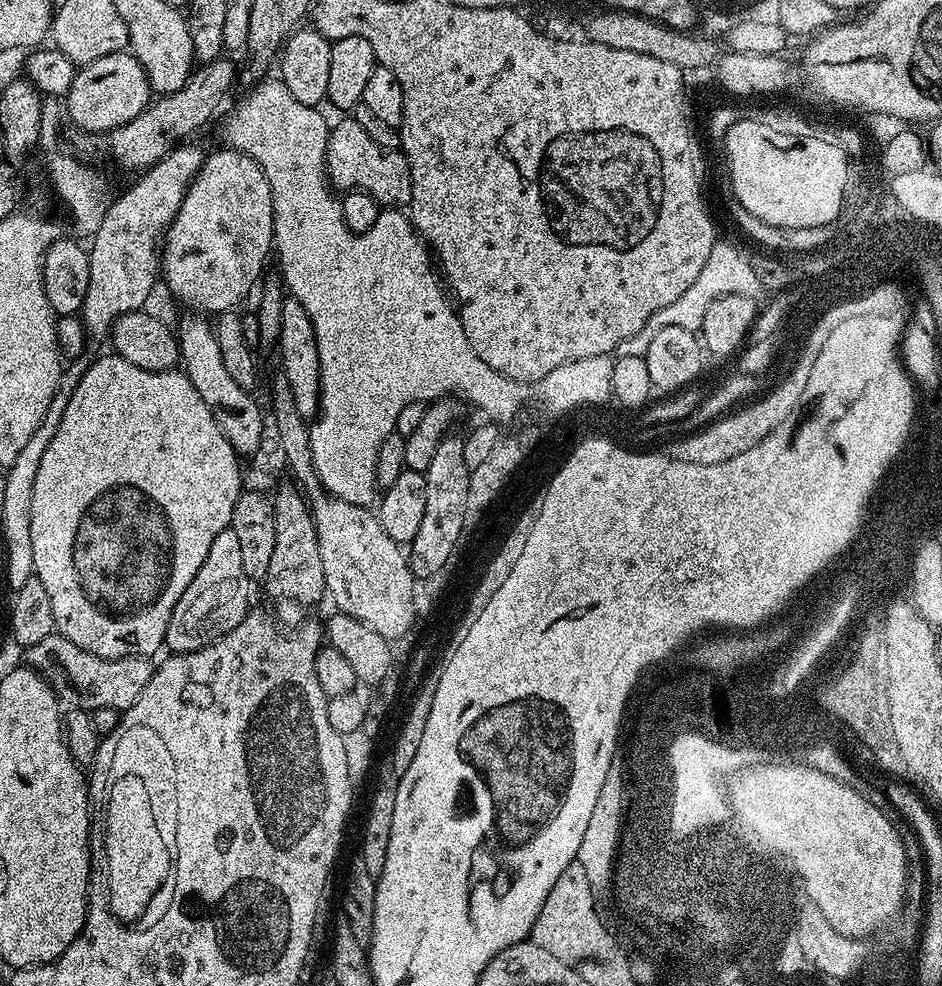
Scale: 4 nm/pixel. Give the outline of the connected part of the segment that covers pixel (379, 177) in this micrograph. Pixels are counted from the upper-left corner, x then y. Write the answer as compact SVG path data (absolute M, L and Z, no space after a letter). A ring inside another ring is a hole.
M354 118L342 121L337 128L335 125L329 131L328 145L324 151L324 170L333 189L365 192L381 206L411 205L412 179L403 151L395 152L378 146L378 142L374 142L374 138L370 138L370 134L366 134Z

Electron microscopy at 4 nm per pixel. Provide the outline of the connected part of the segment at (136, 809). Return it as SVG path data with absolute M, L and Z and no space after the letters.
M127 778L111 785L108 792L108 813L104 816L104 860L108 863L108 900L107 907L118 919L125 922L136 922L148 908L148 903L156 896L156 891L169 879L168 857L164 856L164 847L156 836L156 823L151 817L148 807L148 797L144 796L143 784L129 782Z

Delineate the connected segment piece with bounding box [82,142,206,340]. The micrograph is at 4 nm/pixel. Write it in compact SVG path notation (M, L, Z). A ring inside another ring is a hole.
M184 142L179 146L172 149L172 151L167 152L160 161L156 164L152 164L150 167L143 169L139 173L140 176L136 181L133 182L132 185L129 186L128 189L125 190L121 196L117 195L115 199L113 199L112 203L109 204L108 209L106 210L106 214L102 217L99 217L98 223L100 225L96 228L96 233L92 236L92 248L87 249L88 253L88 261L90 262L90 282L88 283L88 289L86 290L86 298L84 299L84 307L82 309L82 319L84 321L84 331L87 333L89 337L92 336L96 340L100 340L109 335L109 332L112 328L112 323L122 314L126 314L127 312L139 312L141 309L145 307L144 304L148 299L152 296L152 291L156 288L156 280L158 284L158 277L162 272L162 237L168 227L169 224L172 223L172 219L176 217L176 211L182 206L182 202L184 201L184 195L186 194L186 190L192 184L192 179L198 174L198 170L200 167L204 165L204 157L206 155L205 149L200 149L198 145L192 144L196 142Z

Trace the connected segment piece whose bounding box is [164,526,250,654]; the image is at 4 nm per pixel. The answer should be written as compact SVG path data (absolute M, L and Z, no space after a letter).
M229 526L222 530L222 534L218 534L218 538L214 538L214 542L210 542L210 554L206 554L206 562L198 566L198 574L194 574L190 586L182 590L182 598L178 598L170 614L164 648L172 654L197 652L230 634L234 626L248 617L248 587L250 581L246 569L242 567L242 546Z

